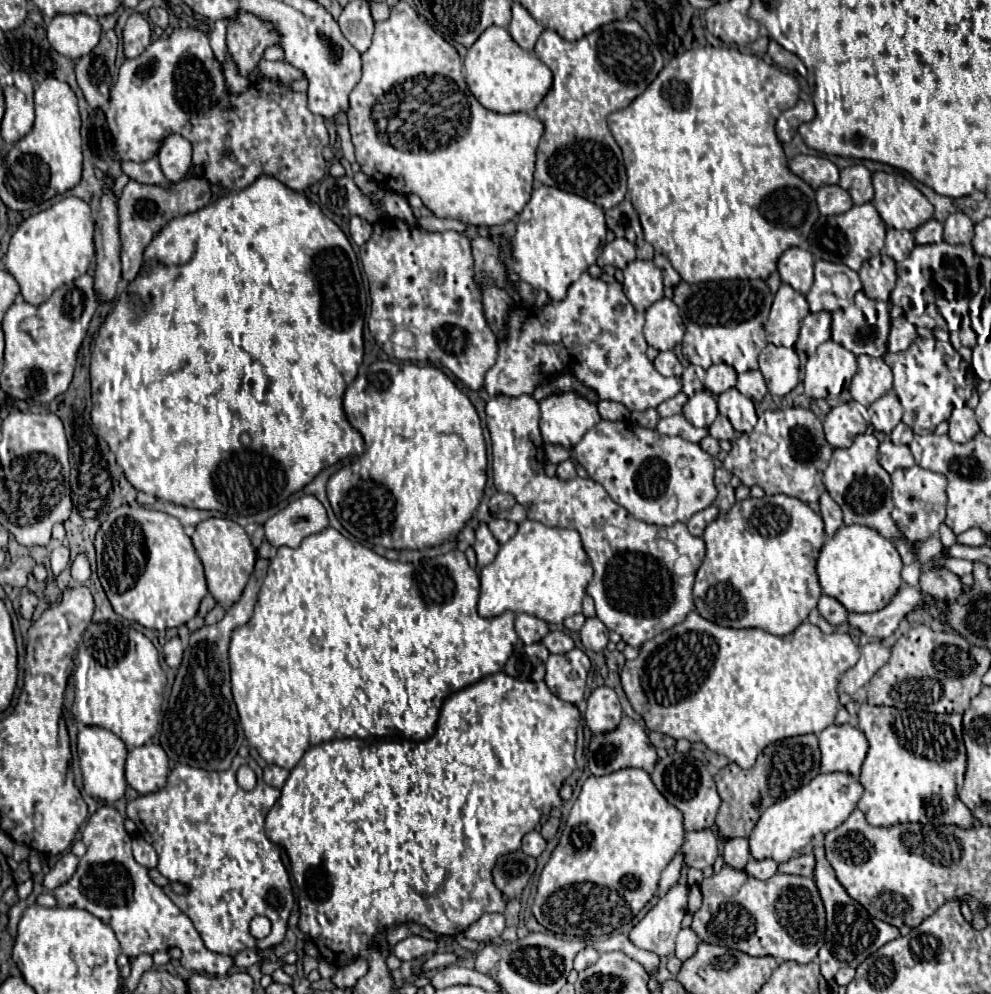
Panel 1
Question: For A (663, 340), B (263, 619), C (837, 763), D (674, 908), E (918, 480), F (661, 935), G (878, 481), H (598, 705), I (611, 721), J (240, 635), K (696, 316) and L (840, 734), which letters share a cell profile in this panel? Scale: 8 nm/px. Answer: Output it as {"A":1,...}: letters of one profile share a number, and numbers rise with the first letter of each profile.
{"A":1,"B":2,"C":3,"D":4,"E":5,"F":4,"G":6,"H":7,"I":7,"J":2,"K":8,"L":3}

